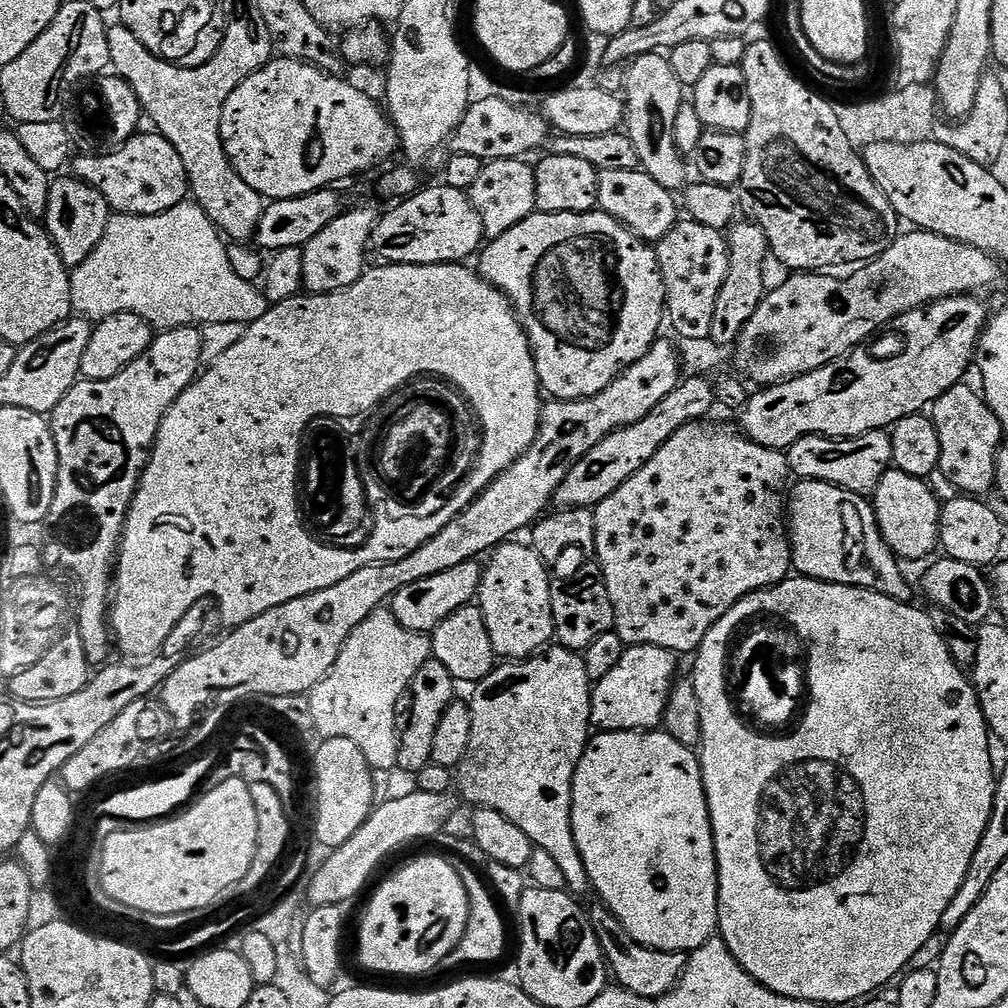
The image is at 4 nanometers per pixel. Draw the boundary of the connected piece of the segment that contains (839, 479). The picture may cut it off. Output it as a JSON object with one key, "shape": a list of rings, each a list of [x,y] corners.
{"shape":[[[887,431],[867,432],[861,436],[803,436],[786,452],[793,477],[800,480],[821,480],[862,497],[875,493],[878,482],[893,467],[892,437]]]}

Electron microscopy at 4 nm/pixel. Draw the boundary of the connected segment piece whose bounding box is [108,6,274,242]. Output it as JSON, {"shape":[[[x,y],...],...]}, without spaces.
{"shape":[[[254,7],[245,8],[245,12],[241,16],[234,17],[229,22],[228,28],[223,29],[224,37],[218,46],[218,54],[214,54],[214,58],[210,58],[210,62],[197,68],[179,68],[177,64],[155,56],[122,22],[116,22],[116,25],[113,23],[108,30],[111,71],[122,77],[134,90],[147,119],[148,116],[152,119],[151,127],[167,138],[170,146],[174,146],[174,150],[178,150],[182,163],[186,166],[191,199],[232,242],[248,242],[255,237],[256,227],[266,207],[264,197],[259,196],[250,186],[246,186],[246,182],[242,182],[242,178],[234,170],[224,149],[220,129],[226,98],[230,98],[230,94],[234,94],[234,90],[241,82],[250,78],[250,74],[254,74],[274,56],[272,35],[266,22],[262,22],[262,14],[258,14],[258,10]]]}

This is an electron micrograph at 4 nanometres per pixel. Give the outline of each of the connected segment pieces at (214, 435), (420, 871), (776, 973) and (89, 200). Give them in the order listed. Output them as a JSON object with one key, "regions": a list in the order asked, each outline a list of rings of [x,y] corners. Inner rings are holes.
{"regions":[[[[384,262],[384,263],[381,263],[381,264],[380,264],[380,265],[379,265],[379,266],[380,266],[380,267],[381,267],[381,268],[372,268],[372,267],[369,267],[369,268],[368,268],[368,269],[367,269],[367,271],[365,271],[365,273],[364,273],[364,275],[363,275],[363,276],[361,276],[361,277],[360,277],[360,280],[359,280],[359,281],[358,281],[358,282],[354,282],[354,286],[350,286],[350,287],[349,287],[349,288],[347,288],[347,289],[346,289],[346,290],[342,290],[342,291],[341,291],[341,292],[321,292],[321,293],[319,293],[319,294],[301,294],[301,295],[298,295],[298,296],[292,296],[292,297],[290,297],[290,298],[289,298],[289,299],[288,299],[288,300],[283,300],[283,301],[282,301],[282,302],[278,302],[278,303],[277,303],[277,304],[273,304],[273,305],[271,305],[271,307],[269,307],[269,309],[268,309],[268,312],[267,312],[267,313],[266,313],[266,314],[262,314],[262,318],[258,318],[258,319],[257,319],[257,320],[256,320],[256,321],[255,321],[255,322],[254,322],[254,323],[253,323],[253,324],[250,324],[250,325],[247,325],[247,327],[245,327],[245,328],[244,328],[244,329],[243,329],[243,331],[241,331],[241,332],[244,332],[244,333],[242,333],[242,334],[241,334],[241,336],[240,336],[240,337],[238,337],[238,338],[237,338],[237,340],[236,340],[236,341],[234,341],[234,342],[233,342],[233,344],[232,344],[232,345],[230,345],[230,346],[229,346],[229,348],[228,348],[228,349],[226,349],[226,350],[225,350],[225,352],[224,352],[224,353],[222,353],[222,354],[221,354],[221,356],[220,356],[220,357],[218,357],[218,358],[217,358],[217,360],[216,360],[216,361],[214,361],[214,362],[213,362],[213,364],[212,364],[212,365],[210,365],[210,366],[209,366],[209,368],[208,368],[208,365],[207,365],[207,367],[205,367],[205,368],[204,368],[204,369],[203,369],[203,371],[201,371],[201,372],[200,372],[200,373],[199,373],[199,375],[197,375],[197,377],[196,377],[196,379],[195,379],[195,380],[193,380],[193,381],[192,381],[192,385],[190,385],[190,386],[189,386],[189,388],[188,388],[188,389],[186,389],[186,390],[185,390],[185,392],[183,392],[183,393],[182,393],[182,394],[181,394],[181,395],[180,395],[180,396],[179,396],[179,397],[178,397],[178,399],[176,399],[176,400],[175,400],[175,401],[174,401],[174,402],[173,402],[173,404],[172,404],[172,405],[171,405],[171,406],[170,406],[170,410],[169,410],[169,411],[168,411],[168,412],[167,412],[167,414],[165,414],[165,416],[164,416],[164,417],[163,417],[163,418],[162,418],[162,422],[161,422],[161,423],[160,423],[160,429],[159,429],[159,430],[158,430],[158,434],[157,434],[157,435],[156,435],[156,441],[155,441],[155,442],[154,442],[154,446],[153,446],[153,447],[152,447],[152,454],[151,454],[151,456],[149,456],[149,458],[148,458],[148,465],[147,465],[147,466],[145,466],[145,467],[144,467],[144,473],[143,473],[143,474],[142,474],[142,478],[141,478],[141,479],[140,479],[140,484],[139,484],[139,486],[137,486],[137,488],[136,488],[136,496],[135,496],[135,497],[134,497],[134,498],[133,498],[133,500],[132,500],[132,505],[130,505],[130,506],[129,506],[129,507],[128,507],[128,521],[126,521],[126,523],[125,523],[125,524],[124,524],[124,534],[123,534],[123,536],[121,536],[121,538],[120,538],[120,551],[119,551],[119,553],[118,553],[118,559],[117,559],[117,561],[116,561],[116,563],[115,563],[115,565],[114,565],[114,595],[113,595],[113,597],[112,597],[112,599],[111,599],[111,601],[110,601],[110,627],[111,627],[111,629],[112,629],[112,634],[113,634],[113,637],[114,637],[114,644],[115,644],[115,647],[116,647],[116,648],[117,648],[117,649],[119,649],[119,651],[120,651],[120,648],[121,648],[121,650],[122,650],[122,651],[124,651],[124,652],[125,652],[125,654],[126,654],[126,655],[128,655],[128,656],[125,656],[125,657],[128,657],[128,658],[148,658],[148,657],[151,657],[151,656],[152,656],[152,655],[153,655],[153,654],[156,654],[156,653],[159,653],[159,652],[160,652],[160,651],[161,651],[161,649],[163,649],[163,648],[164,648],[164,647],[165,647],[165,645],[167,645],[167,642],[168,642],[168,635],[170,635],[170,634],[171,634],[171,633],[172,633],[172,631],[173,631],[173,630],[174,630],[174,628],[175,628],[175,627],[176,627],[176,626],[178,626],[178,622],[182,622],[182,618],[183,618],[183,617],[184,617],[184,616],[185,616],[185,614],[186,614],[186,613],[187,613],[187,612],[188,612],[188,611],[190,611],[190,610],[191,610],[191,608],[194,608],[194,607],[197,607],[197,605],[199,605],[199,604],[200,604],[200,603],[201,603],[201,602],[200,602],[200,601],[199,601],[199,600],[204,600],[204,599],[206,599],[206,598],[207,598],[207,596],[213,596],[213,598],[214,598],[214,599],[216,599],[216,604],[217,604],[217,606],[218,606],[218,607],[220,607],[220,616],[221,616],[221,618],[222,618],[222,619],[224,619],[224,620],[225,620],[225,622],[226,622],[226,623],[228,623],[228,625],[227,625],[227,627],[228,627],[228,628],[229,628],[229,629],[233,629],[233,628],[239,628],[239,627],[240,627],[240,625],[241,625],[241,624],[245,624],[245,623],[246,623],[246,622],[250,622],[250,621],[251,621],[251,620],[253,620],[253,619],[254,619],[254,618],[258,618],[258,617],[259,617],[259,616],[261,616],[261,615],[262,615],[262,614],[266,614],[266,610],[274,610],[274,609],[275,609],[275,608],[277,608],[277,607],[278,607],[278,606],[282,606],[282,605],[283,605],[283,604],[285,604],[285,603],[286,603],[286,602],[290,602],[290,601],[291,601],[291,600],[293,600],[293,599],[294,599],[294,598],[302,598],[302,597],[303,597],[303,596],[305,596],[305,595],[306,595],[306,594],[314,594],[314,593],[315,593],[315,592],[317,592],[317,591],[318,591],[318,590],[330,590],[330,586],[331,586],[331,585],[332,585],[332,584],[337,584],[337,583],[338,583],[338,582],[342,582],[342,578],[350,578],[350,574],[354,574],[354,570],[358,570],[358,569],[359,569],[359,568],[365,568],[365,567],[366,567],[366,566],[370,566],[370,565],[371,565],[371,564],[385,564],[385,563],[386,563],[386,562],[390,562],[390,561],[391,561],[391,560],[401,560],[401,559],[402,559],[402,558],[406,558],[406,557],[407,557],[407,556],[409,556],[409,555],[410,555],[410,554],[414,554],[414,550],[418,550],[418,549],[419,549],[419,548],[420,548],[420,547],[421,547],[421,546],[422,546],[422,545],[423,545],[423,544],[425,544],[425,543],[426,543],[426,542],[430,542],[430,538],[434,538],[434,537],[435,537],[435,536],[437,536],[437,535],[438,535],[438,533],[439,533],[439,532],[441,532],[441,531],[442,531],[442,530],[446,530],[446,526],[450,526],[450,522],[454,522],[454,518],[458,518],[458,514],[462,514],[462,513],[463,513],[463,512],[465,512],[465,511],[466,511],[466,509],[468,509],[468,507],[470,507],[470,506],[471,506],[471,505],[472,505],[472,503],[474,503],[474,501],[475,501],[475,500],[477,500],[477,499],[478,499],[478,498],[479,498],[479,496],[481,496],[481,495],[482,495],[482,493],[484,493],[484,492],[485,492],[485,491],[486,491],[486,490],[487,490],[487,488],[489,488],[489,486],[490,486],[490,485],[491,485],[491,484],[493,484],[493,482],[495,482],[495,480],[497,480],[497,479],[498,479],[498,478],[499,478],[499,476],[501,476],[501,475],[502,475],[502,474],[503,474],[503,472],[504,472],[504,471],[506,471],[506,470],[507,470],[507,469],[508,469],[508,468],[509,468],[509,467],[510,467],[510,466],[514,466],[514,462],[515,462],[515,461],[516,461],[516,459],[517,459],[517,458],[518,458],[518,457],[519,457],[519,456],[521,456],[521,455],[522,455],[522,454],[523,454],[523,452],[524,452],[524,451],[526,451],[526,450],[527,450],[527,448],[528,448],[528,447],[529,447],[529,446],[530,446],[530,445],[531,445],[531,444],[532,444],[532,443],[533,443],[533,442],[534,442],[534,438],[535,438],[535,437],[536,437],[536,435],[537,435],[537,434],[538,434],[538,430],[539,430],[539,429],[540,429],[540,413],[541,413],[541,411],[542,411],[542,399],[541,399],[541,400],[540,400],[540,396],[541,396],[541,397],[542,397],[542,389],[541,389],[541,386],[540,386],[540,379],[539,379],[539,378],[538,378],[538,370],[537,370],[537,369],[536,369],[536,357],[535,357],[535,355],[534,355],[534,353],[533,353],[533,351],[532,351],[532,348],[531,348],[531,347],[530,347],[530,346],[529,346],[529,345],[528,345],[528,335],[527,335],[527,334],[526,334],[526,333],[525,333],[525,332],[524,332],[524,327],[523,327],[523,326],[522,326],[522,325],[521,325],[521,324],[520,324],[520,319],[519,319],[519,318],[518,318],[518,317],[517,317],[517,316],[516,316],[516,309],[515,309],[515,308],[513,308],[513,306],[512,306],[512,304],[511,304],[511,302],[510,302],[510,301],[509,301],[509,300],[508,300],[508,297],[507,297],[507,296],[505,296],[505,295],[504,295],[504,293],[502,293],[502,292],[500,292],[500,291],[498,291],[498,290],[497,290],[497,289],[496,289],[496,288],[495,288],[495,286],[493,286],[493,284],[489,284],[489,283],[488,283],[488,281],[487,281],[487,280],[485,280],[485,279],[484,279],[484,277],[483,277],[483,276],[481,276],[481,275],[480,275],[480,273],[479,273],[479,271],[476,271],[476,270],[473,270],[473,269],[472,269],[472,272],[471,272],[471,270],[470,270],[470,269],[468,269],[468,266],[465,266],[465,265],[464,265],[464,264],[463,264],[463,263],[459,263],[459,264],[390,264],[390,263],[387,263],[387,262]],[[404,376],[408,376],[408,402],[406,402],[406,400],[404,400],[404,398],[398,398],[398,402],[399,402],[399,403],[400,403],[400,405],[401,405],[401,406],[402,406],[402,448],[400,448],[400,446],[396,446],[396,448],[394,448],[394,446],[388,446],[388,444],[386,444],[386,442],[388,442],[388,440],[387,440],[387,439],[386,439],[386,438],[385,438],[385,437],[384,437],[384,435],[383,435],[383,436],[377,436],[377,437],[375,437],[375,440],[374,440],[374,444],[375,444],[375,448],[376,448],[376,452],[377,452],[377,456],[376,456],[376,465],[374,465],[374,466],[373,466],[373,468],[372,468],[372,469],[370,469],[370,470],[369,470],[369,472],[366,472],[366,476],[367,476],[367,480],[366,480],[366,484],[367,484],[367,487],[368,487],[368,488],[369,488],[369,489],[372,489],[372,490],[375,490],[375,488],[384,488],[384,492],[385,492],[385,494],[386,494],[386,495],[388,495],[388,496],[393,496],[393,498],[394,498],[394,499],[396,499],[396,500],[397,500],[397,502],[398,502],[398,503],[400,503],[400,504],[405,504],[405,506],[406,506],[406,507],[408,507],[408,508],[412,508],[412,507],[414,507],[414,506],[415,506],[415,504],[416,504],[416,503],[418,503],[418,502],[419,502],[419,500],[420,500],[420,499],[422,499],[422,498],[423,498],[423,496],[424,496],[424,495],[426,495],[426,494],[427,494],[427,492],[428,492],[428,491],[430,491],[430,490],[431,490],[431,488],[432,488],[432,483],[434,483],[434,482],[435,482],[435,480],[440,480],[440,479],[442,479],[442,478],[443,478],[443,476],[444,476],[444,471],[446,471],[446,470],[447,470],[447,468],[448,468],[448,464],[449,464],[449,466],[450,466],[450,467],[452,467],[452,468],[460,468],[460,467],[462,467],[462,466],[463,466],[463,464],[464,464],[464,460],[472,460],[472,459],[474,459],[474,458],[475,458],[475,456],[476,456],[476,451],[478,451],[478,450],[479,450],[479,448],[480,448],[480,444],[479,444],[479,442],[478,442],[478,441],[476,441],[476,440],[481,440],[481,442],[482,442],[482,443],[484,443],[484,445],[482,445],[482,446],[481,446],[481,448],[480,448],[480,457],[478,457],[478,458],[477,458],[477,460],[476,460],[476,468],[472,468],[472,469],[470,469],[470,470],[469,470],[469,472],[468,472],[468,473],[466,473],[466,474],[465,474],[465,476],[464,476],[464,480],[460,480],[460,481],[458,481],[458,482],[457,482],[457,484],[456,484],[456,489],[454,489],[454,490],[453,490],[453,492],[452,492],[452,497],[450,497],[450,498],[449,498],[449,500],[448,500],[448,501],[446,501],[446,502],[445,502],[445,504],[444,504],[444,505],[442,505],[442,506],[441,506],[441,508],[440,508],[440,509],[438,509],[438,510],[437,510],[437,512],[432,512],[432,513],[430,513],[430,514],[429,514],[429,516],[380,516],[380,515],[377,515],[377,516],[376,516],[376,517],[375,517],[375,520],[374,520],[374,523],[373,523],[373,525],[372,525],[372,533],[371,533],[371,534],[370,534],[370,538],[369,538],[369,539],[368,539],[368,541],[367,541],[367,542],[365,542],[365,543],[364,543],[364,545],[363,545],[363,546],[362,546],[362,547],[361,547],[361,548],[354,548],[354,549],[351,549],[351,550],[345,550],[345,549],[343,549],[343,548],[329,548],[329,547],[328,547],[328,545],[327,545],[327,544],[323,544],[323,543],[322,543],[322,542],[318,542],[318,541],[317,541],[317,540],[316,540],[316,539],[314,539],[314,537],[312,537],[312,536],[311,536],[311,534],[309,534],[309,532],[308,532],[308,529],[307,529],[307,528],[305,528],[305,527],[304,527],[304,518],[303,518],[303,516],[301,516],[301,514],[300,514],[300,504],[299,504],[299,503],[298,503],[298,502],[297,502],[297,501],[296,501],[296,497],[295,497],[295,495],[294,495],[294,473],[295,473],[295,472],[296,472],[296,471],[297,471],[297,469],[299,469],[299,466],[300,466],[300,453],[301,453],[301,451],[302,451],[302,445],[300,445],[300,431],[302,431],[302,430],[303,430],[303,428],[304,428],[304,427],[306,427],[306,426],[307,426],[307,424],[308,424],[308,423],[310,423],[310,422],[311,422],[311,420],[316,420],[316,419],[318,419],[318,418],[319,418],[319,416],[360,416],[360,415],[362,415],[362,416],[361,416],[361,417],[363,417],[363,416],[364,416],[364,415],[365,415],[365,414],[368,414],[368,413],[371,413],[371,411],[372,411],[372,407],[373,407],[373,406],[374,406],[374,405],[375,405],[375,404],[379,404],[379,403],[381,403],[381,402],[382,402],[382,401],[383,401],[383,400],[384,400],[384,399],[386,399],[386,398],[387,398],[387,397],[388,397],[388,388],[392,388],[392,384],[400,384],[400,380],[404,380]]],[[[420,856],[400,868],[376,893],[360,924],[360,960],[372,972],[420,976],[443,965],[468,921],[468,895],[451,859]]],[[[796,574],[787,580],[780,581],[779,584],[773,584],[771,588],[763,588],[760,592],[752,592],[746,598],[742,598],[725,616],[718,618],[718,622],[714,622],[714,626],[710,626],[706,638],[702,638],[700,647],[694,653],[696,661],[692,664],[690,679],[694,690],[698,690],[698,706],[702,706],[702,738],[700,739],[698,755],[702,778],[704,779],[706,798],[708,799],[708,809],[712,819],[710,844],[716,850],[716,869],[718,870],[718,936],[726,942],[730,954],[734,954],[734,958],[746,970],[746,974],[752,975],[762,986],[766,986],[770,991],[779,996],[806,999],[810,1002],[822,1003],[825,1006],[831,1006],[831,1004],[852,1004],[855,1000],[860,1002],[865,998],[871,997],[873,994],[879,993],[876,991],[879,988],[886,987],[892,979],[895,981],[903,973],[904,967],[910,962],[910,958],[914,957],[918,950],[922,950],[922,946],[932,936],[941,931],[942,914],[946,914],[950,902],[954,902],[954,894],[958,894],[958,890],[970,870],[970,862],[978,850],[978,842],[982,842],[982,834],[988,829],[988,823],[992,817],[992,807],[994,806],[998,772],[997,769],[992,769],[993,741],[990,739],[986,718],[982,714],[980,699],[976,697],[976,685],[966,675],[965,669],[954,662],[954,658],[950,654],[942,634],[938,634],[938,630],[934,626],[931,615],[927,611],[923,612],[920,608],[911,608],[912,606],[911,603],[895,600],[889,596],[882,595],[880,592],[871,592],[868,588],[851,588],[845,584],[828,584],[825,580],[810,580]],[[760,608],[768,608],[768,612],[784,612],[784,616],[788,616],[788,620],[792,620],[792,624],[796,624],[796,628],[800,628],[800,632],[810,634],[814,638],[814,644],[818,651],[820,704],[814,706],[812,720],[806,725],[806,733],[800,733],[799,738],[796,740],[779,740],[779,742],[776,740],[755,740],[750,733],[744,732],[744,728],[740,727],[740,724],[736,724],[736,720],[728,713],[728,700],[724,700],[724,640],[728,640],[728,632],[732,632],[732,628],[736,628],[736,624],[740,624],[740,620],[744,620],[744,616],[752,616],[752,612],[760,612]]],[[[60,174],[52,180],[50,202],[46,206],[42,223],[48,229],[48,236],[69,270],[77,268],[82,262],[86,262],[86,258],[90,258],[98,242],[102,242],[102,234],[106,234],[109,219],[108,203],[106,198],[102,198],[102,194],[98,194],[98,190],[72,174]]]]}

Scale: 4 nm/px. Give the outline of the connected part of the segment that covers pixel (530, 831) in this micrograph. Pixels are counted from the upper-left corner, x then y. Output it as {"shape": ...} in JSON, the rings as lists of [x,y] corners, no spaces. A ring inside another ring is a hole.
{"shape":[[[549,646],[526,660],[501,663],[471,689],[470,746],[458,769],[459,795],[476,808],[489,808],[502,814],[514,822],[535,847],[546,850],[546,854],[554,854],[566,878],[567,891],[577,898],[584,898],[590,892],[590,868],[582,862],[578,842],[574,842],[572,783],[590,739],[593,687],[594,681],[588,677],[583,655],[569,648]]]}

